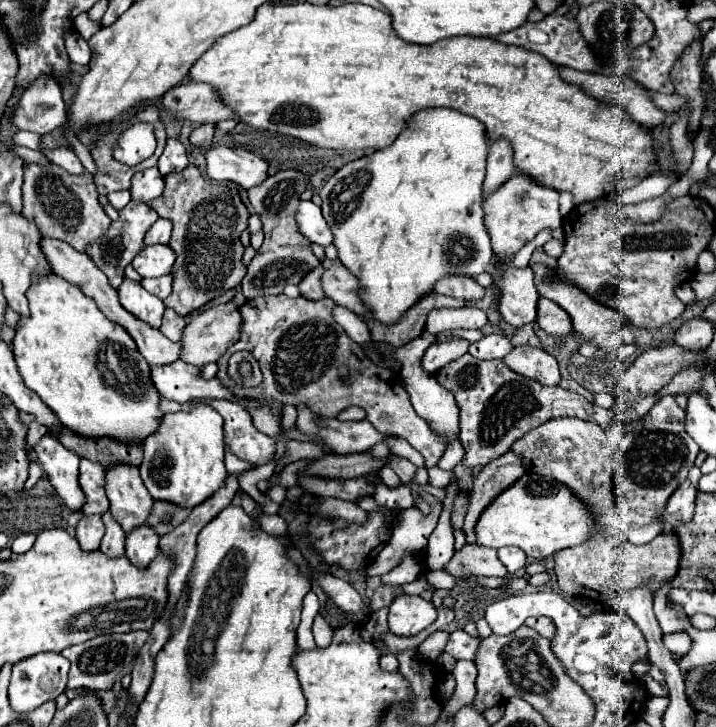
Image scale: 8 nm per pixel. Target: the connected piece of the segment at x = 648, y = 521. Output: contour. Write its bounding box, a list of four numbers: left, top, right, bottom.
[614,396,700,544]

